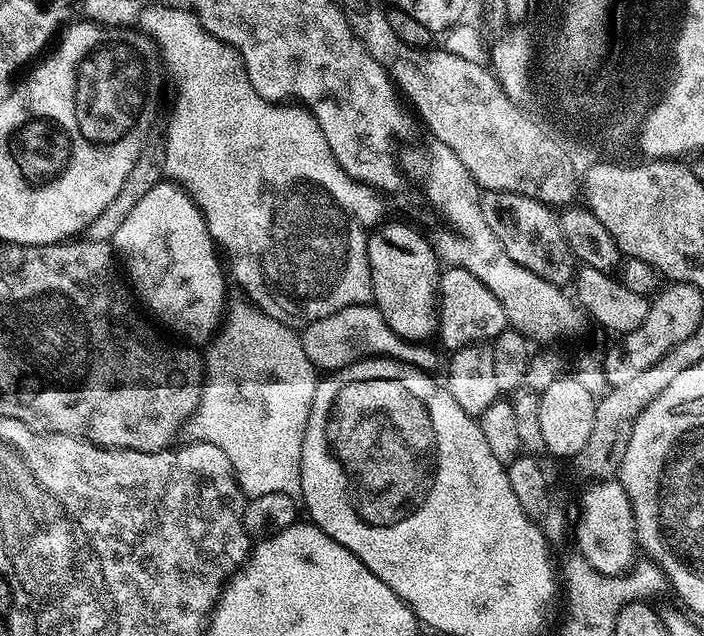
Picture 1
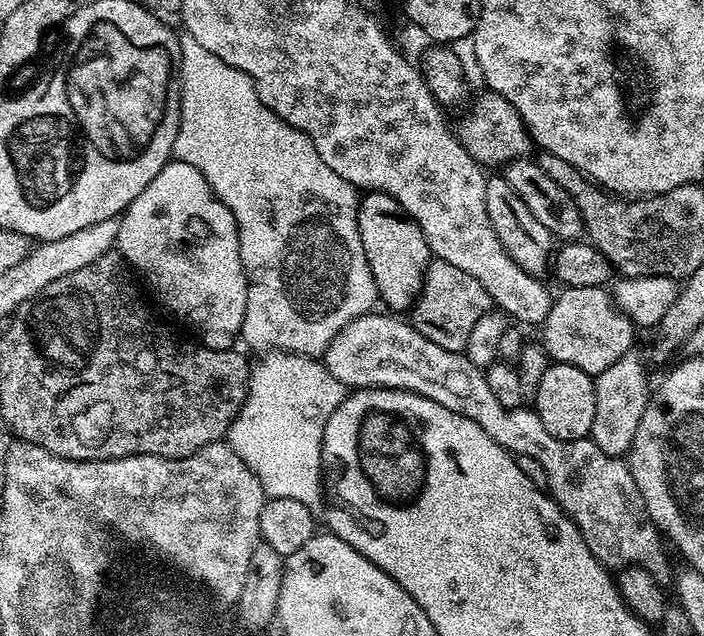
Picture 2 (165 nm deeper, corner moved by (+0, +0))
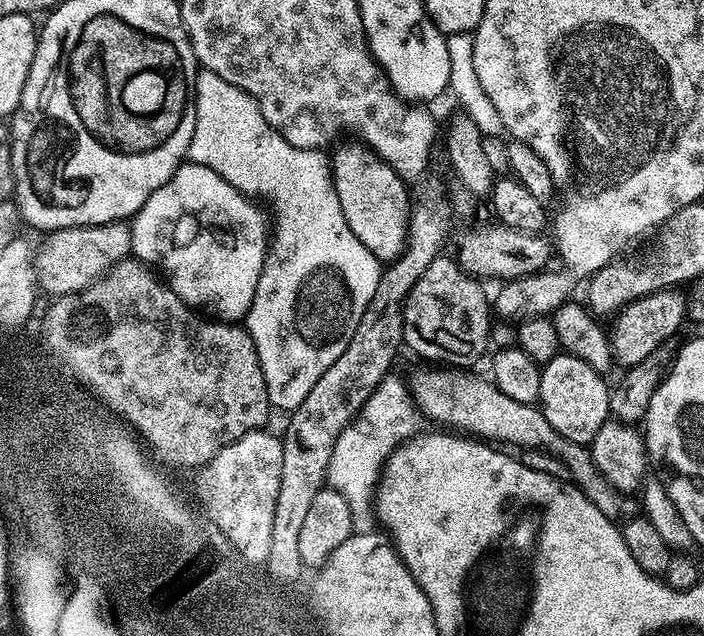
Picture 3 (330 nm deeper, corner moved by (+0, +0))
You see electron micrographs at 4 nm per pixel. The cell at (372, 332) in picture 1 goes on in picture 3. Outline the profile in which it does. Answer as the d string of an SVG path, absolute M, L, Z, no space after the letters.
M452 366L428 367L432 368L418 369L410 379L412 399L423 415L425 412L430 419L440 423L437 425L471 434L484 442L495 442L500 446L517 444L520 448L545 448L550 455L557 456L564 463L571 483L581 488L594 506L606 513L616 514L620 508L621 493L599 472L591 451L585 445L570 442L570 438L562 438L562 434L558 434L558 430L546 422L544 413L536 404L523 404L514 402L514 398L506 398L506 394L502 394L502 390L498 390L491 379L484 377L483 380L472 373L475 371L457 370Z

